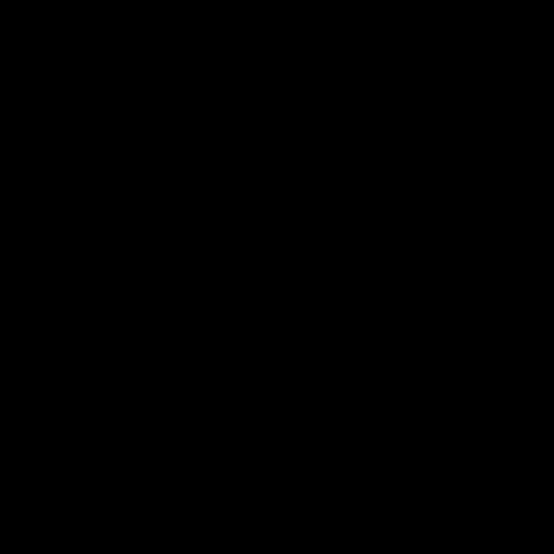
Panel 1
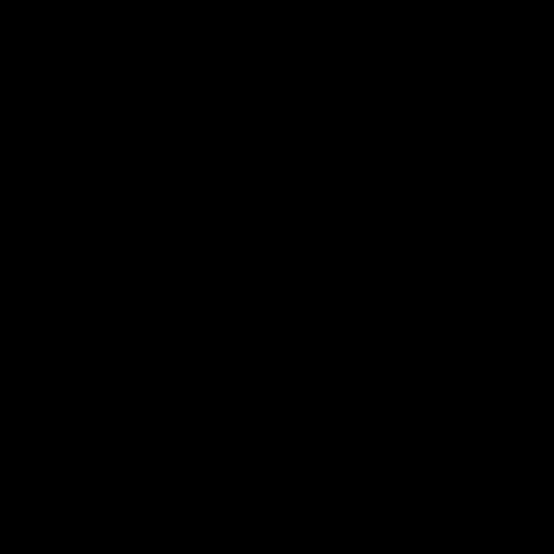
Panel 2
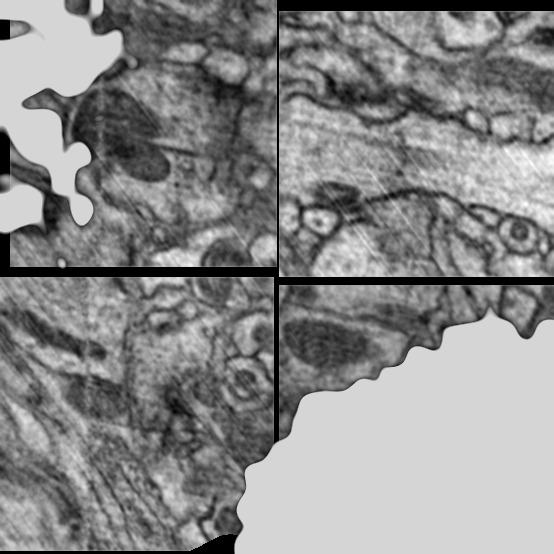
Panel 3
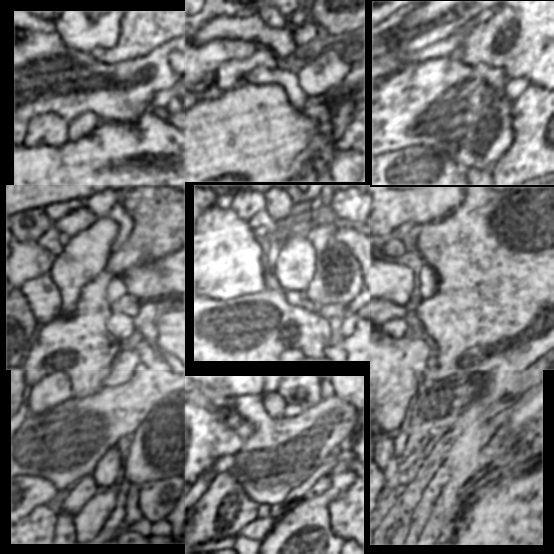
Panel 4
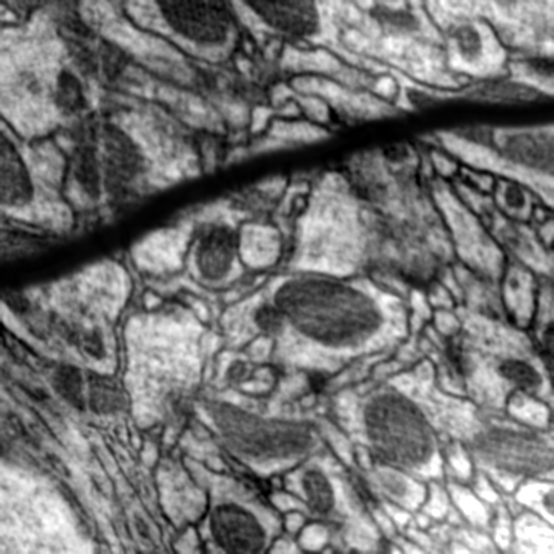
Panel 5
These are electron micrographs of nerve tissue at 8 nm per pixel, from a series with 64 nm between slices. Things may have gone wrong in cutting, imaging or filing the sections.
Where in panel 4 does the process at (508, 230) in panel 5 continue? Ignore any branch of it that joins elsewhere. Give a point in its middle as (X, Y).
(50, 242)

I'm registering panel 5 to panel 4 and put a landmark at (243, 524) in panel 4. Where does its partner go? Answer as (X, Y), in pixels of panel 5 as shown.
(298, 497)

